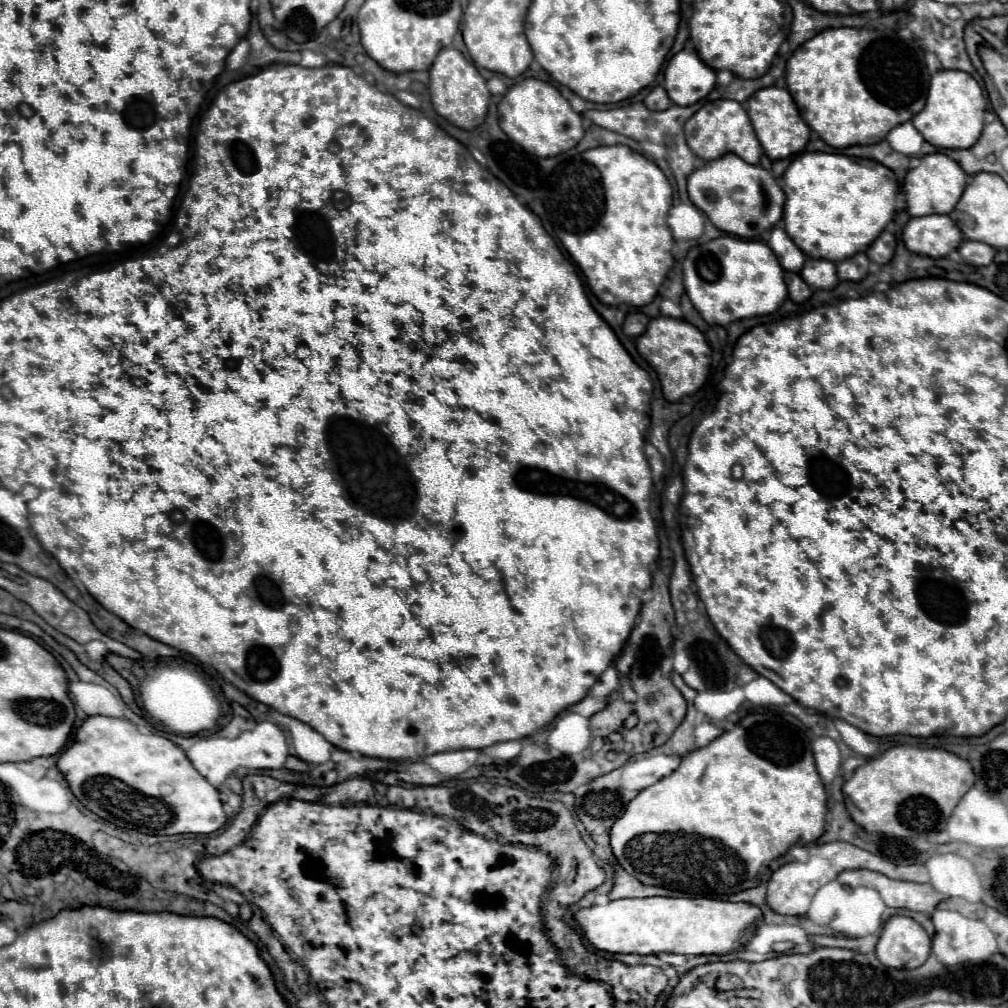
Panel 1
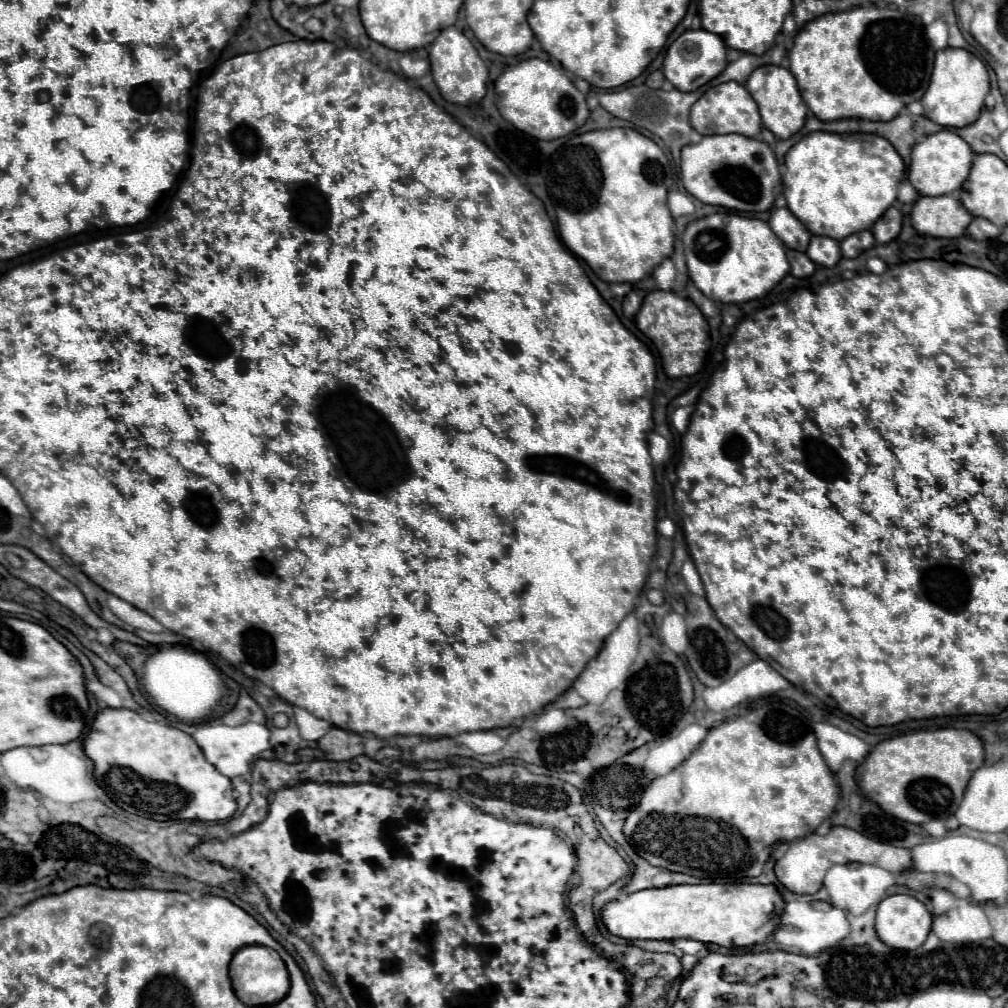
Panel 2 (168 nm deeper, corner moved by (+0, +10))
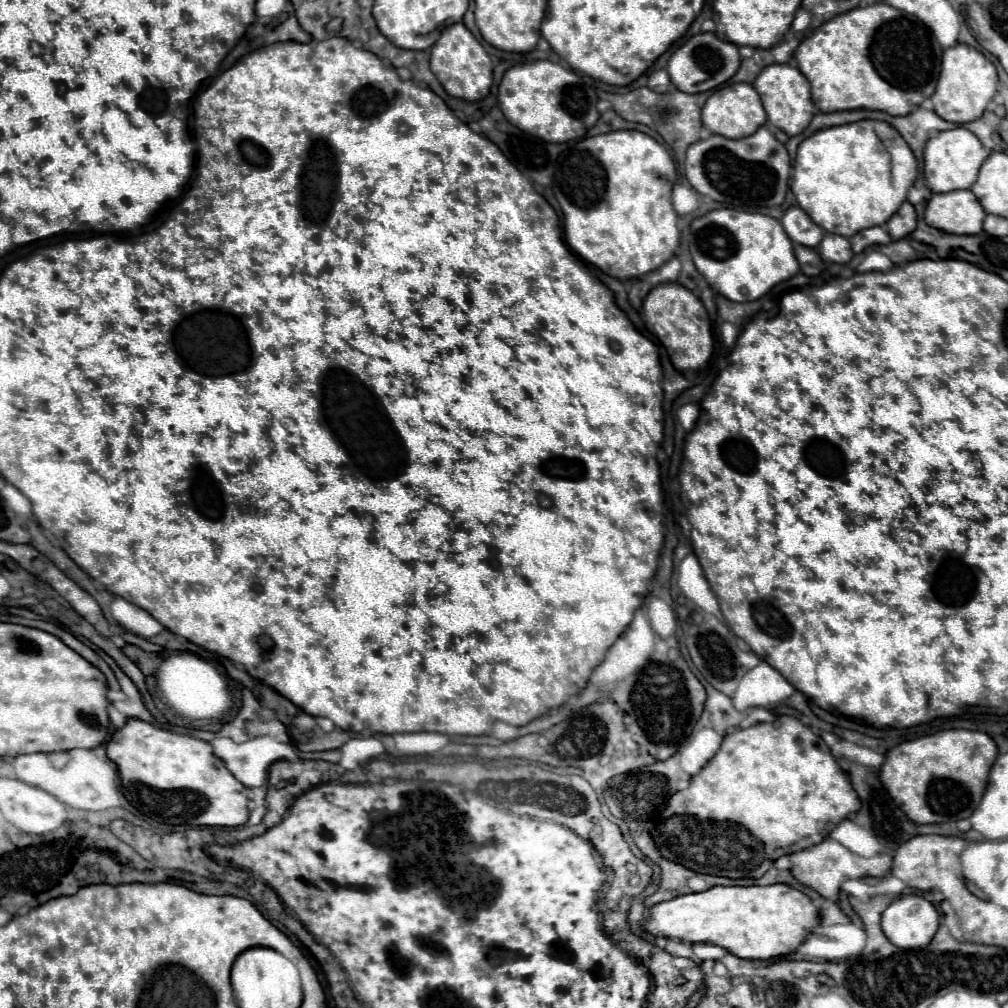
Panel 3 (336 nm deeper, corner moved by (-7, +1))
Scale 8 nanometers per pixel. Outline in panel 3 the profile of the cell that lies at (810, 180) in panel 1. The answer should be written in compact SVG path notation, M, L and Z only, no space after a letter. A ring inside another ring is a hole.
M858 120L842 126L830 126L814 132L800 142L796 160L793 162L791 191L798 200L798 206L814 220L824 226L830 234L844 234L850 238L864 226L882 226L902 206L910 186L918 176L918 162L900 136L900 132L888 122L880 120Z

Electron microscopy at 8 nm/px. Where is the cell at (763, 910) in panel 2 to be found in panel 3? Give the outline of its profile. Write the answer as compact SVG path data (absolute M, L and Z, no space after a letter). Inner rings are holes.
M786 884L772 886L714 886L706 892L676 896L650 908L644 930L680 938L686 942L710 942L730 950L738 958L770 960L796 952L808 934L820 924L820 910L812 900Z

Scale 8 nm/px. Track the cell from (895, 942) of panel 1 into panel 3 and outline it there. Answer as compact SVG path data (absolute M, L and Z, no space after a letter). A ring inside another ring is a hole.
M902 894L882 912L882 930L886 938L902 950L928 946L938 930L936 908L918 894Z

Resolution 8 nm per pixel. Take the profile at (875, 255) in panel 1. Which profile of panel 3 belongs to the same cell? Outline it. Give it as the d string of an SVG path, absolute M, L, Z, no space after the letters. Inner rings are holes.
M904 202L900 210L884 224L888 234L892 234L892 240L908 236L916 228L916 210L910 202Z

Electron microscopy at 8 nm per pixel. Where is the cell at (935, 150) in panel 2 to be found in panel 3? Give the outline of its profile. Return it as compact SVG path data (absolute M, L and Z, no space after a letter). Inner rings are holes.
M958 126L952 130L938 132L926 142L924 148L924 176L928 182L928 188L932 192L952 192L952 190L968 190L976 178L982 162L988 158L990 152L982 146L976 134L972 134L968 128Z

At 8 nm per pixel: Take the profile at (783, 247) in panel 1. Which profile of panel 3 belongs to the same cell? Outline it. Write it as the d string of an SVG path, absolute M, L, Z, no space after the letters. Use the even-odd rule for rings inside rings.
M792 206L782 216L784 230L788 230L788 236L792 242L802 246L816 248L820 244L820 238L824 238L824 230L812 222L812 218L798 206Z

